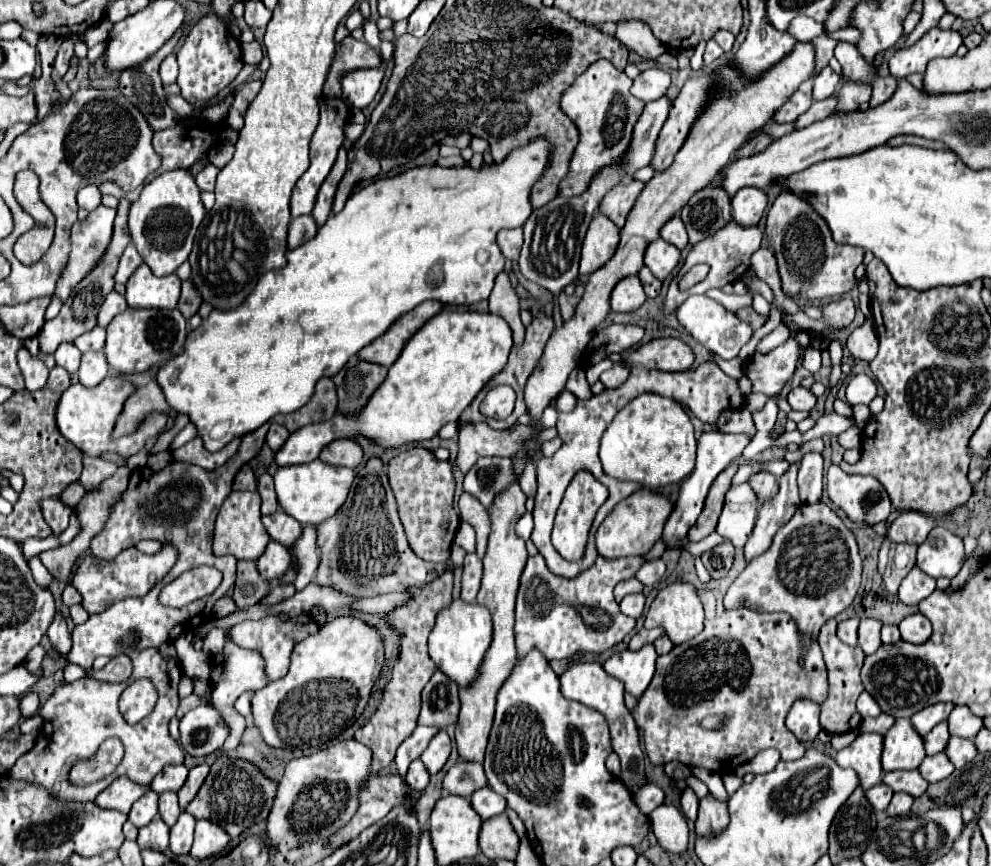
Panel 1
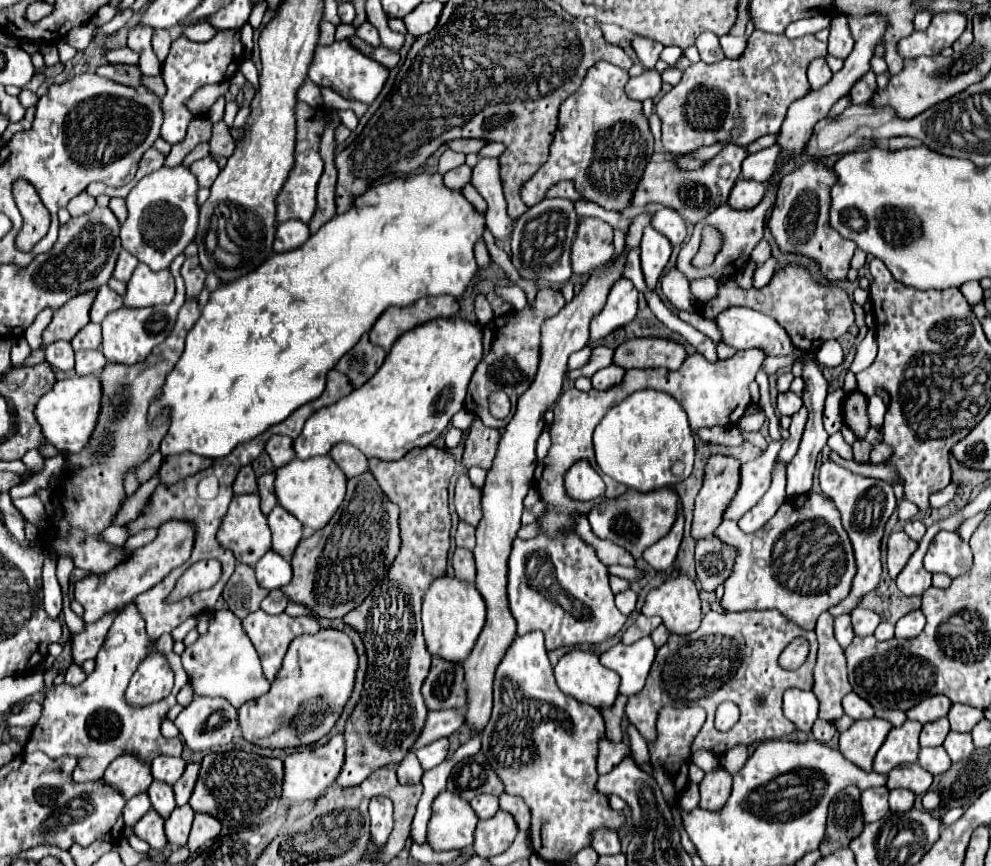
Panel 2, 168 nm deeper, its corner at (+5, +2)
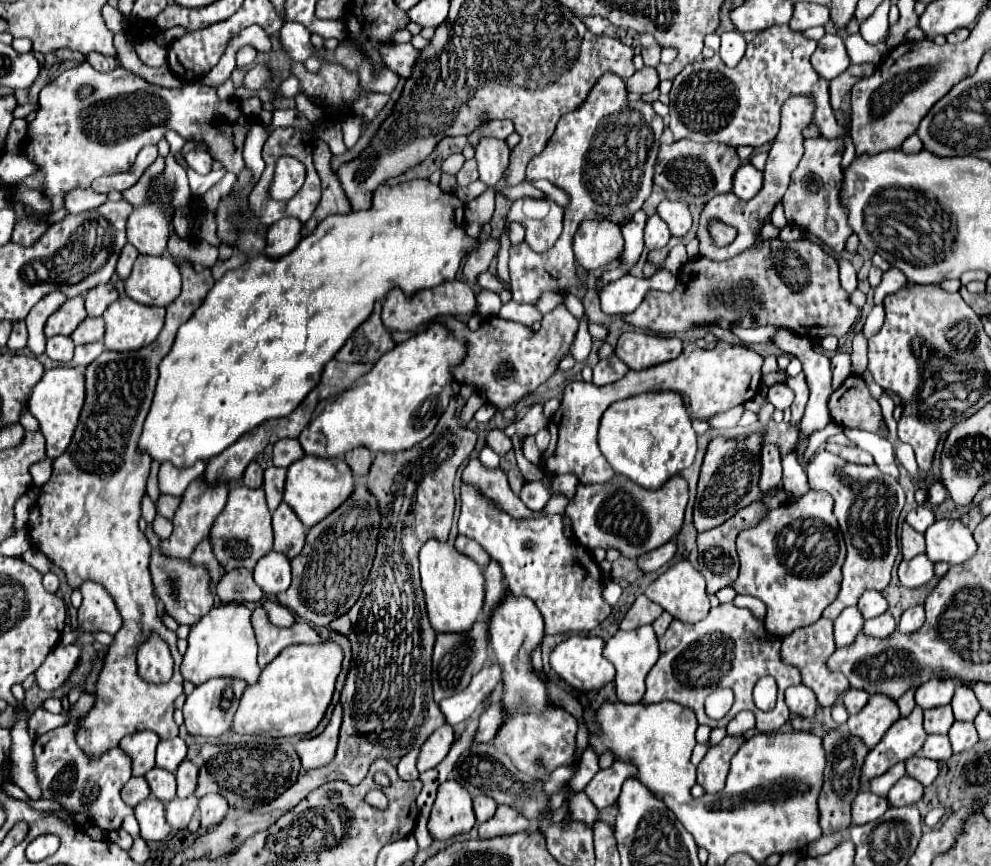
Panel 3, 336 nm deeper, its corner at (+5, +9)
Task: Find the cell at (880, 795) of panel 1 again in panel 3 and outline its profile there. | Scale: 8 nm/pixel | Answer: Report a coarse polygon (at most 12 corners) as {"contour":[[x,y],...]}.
{"contour":[[859,791],[851,811],[853,825],[879,819],[887,797]]}

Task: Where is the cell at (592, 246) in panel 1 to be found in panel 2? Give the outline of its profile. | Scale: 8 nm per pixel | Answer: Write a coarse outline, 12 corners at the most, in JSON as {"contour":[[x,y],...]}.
{"contour":[[583,218],[571,252],[573,274],[613,256],[613,228]]}

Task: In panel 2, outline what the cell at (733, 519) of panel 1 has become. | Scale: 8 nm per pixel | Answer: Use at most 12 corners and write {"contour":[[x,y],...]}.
{"contour":[[781,442],[741,466],[741,486],[725,510],[739,520],[771,486],[771,470]]}

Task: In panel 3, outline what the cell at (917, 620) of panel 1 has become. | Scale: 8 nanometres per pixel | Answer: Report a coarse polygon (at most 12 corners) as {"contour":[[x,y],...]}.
{"contour":[[921,605],[903,611],[897,629],[913,633],[925,623]]}

